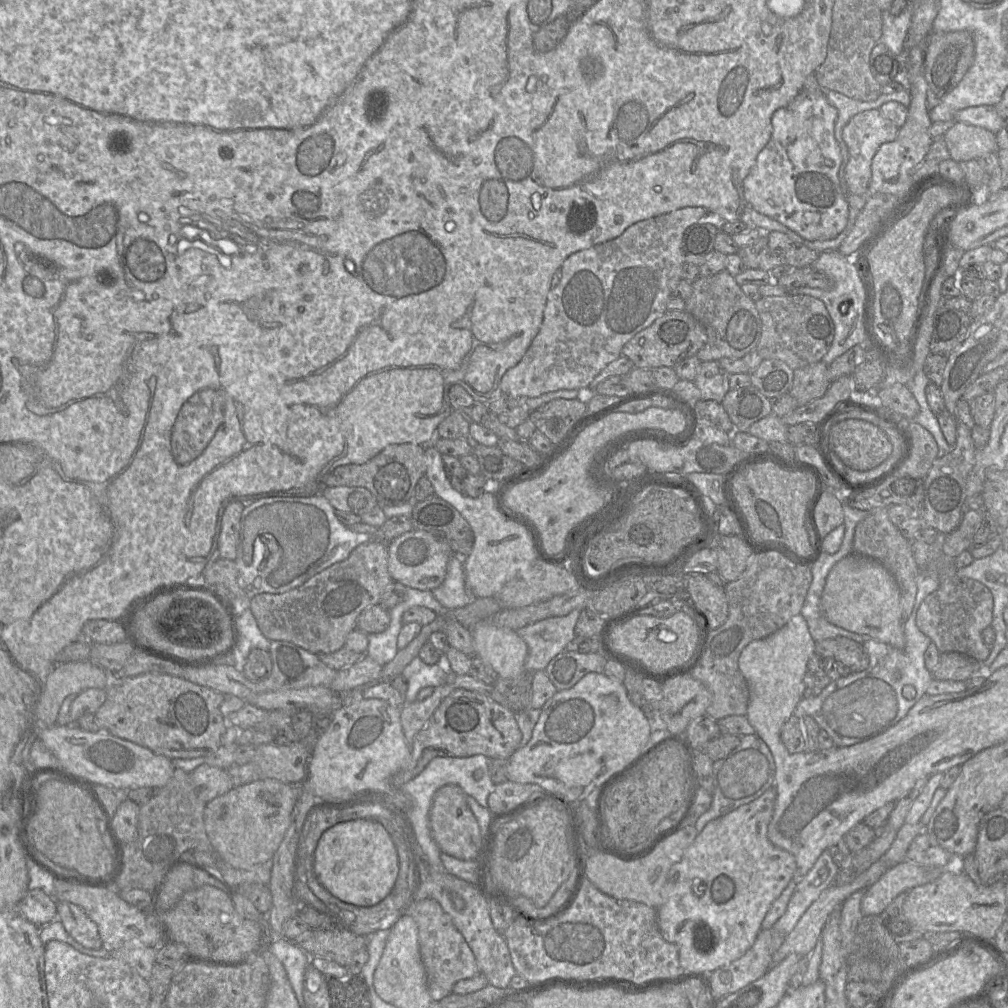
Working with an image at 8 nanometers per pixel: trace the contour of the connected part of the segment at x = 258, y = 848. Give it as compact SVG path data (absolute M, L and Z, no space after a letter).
M261 778L234 787L209 801L203 820L215 854L236 869L250 870L272 859L291 824L291 815L300 795L300 785Z

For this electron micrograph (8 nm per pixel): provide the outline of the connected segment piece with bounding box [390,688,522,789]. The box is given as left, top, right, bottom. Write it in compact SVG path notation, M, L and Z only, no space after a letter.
M465 689L452 691L435 710L426 726L411 744L409 762L390 778L391 785L401 789L418 776L435 757L471 757L484 755L489 759L509 759L519 748L522 733L516 713L492 699Z

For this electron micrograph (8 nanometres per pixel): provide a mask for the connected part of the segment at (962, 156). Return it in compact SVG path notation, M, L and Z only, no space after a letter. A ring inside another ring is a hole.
M954 121L942 137L950 159L958 163L997 153L996 134L979 126Z

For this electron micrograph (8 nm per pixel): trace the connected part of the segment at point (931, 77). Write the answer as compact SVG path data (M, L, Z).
M968 31L930 34L925 45L924 57L924 76L927 82L926 103L929 111L940 104L944 96L962 80L973 63L974 54L974 39Z

